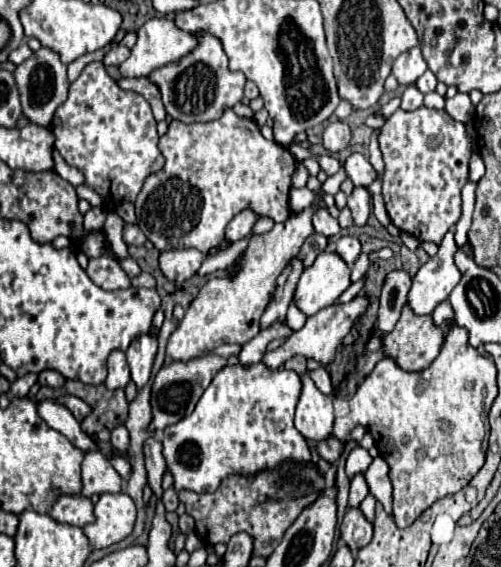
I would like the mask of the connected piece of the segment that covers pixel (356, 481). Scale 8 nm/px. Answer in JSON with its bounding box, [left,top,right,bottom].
[349,473,369,507]

